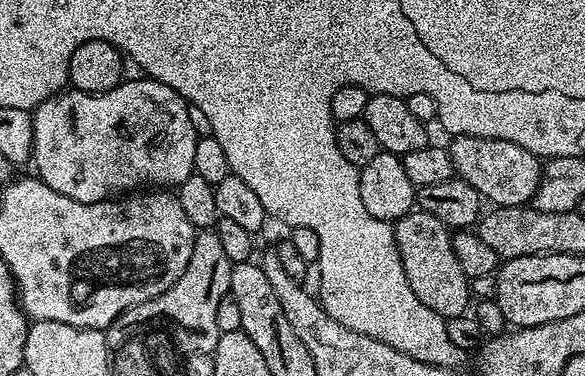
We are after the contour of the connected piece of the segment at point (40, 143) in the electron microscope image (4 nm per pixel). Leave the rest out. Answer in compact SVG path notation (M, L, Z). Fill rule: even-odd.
M150 79L123 81L116 89L104 93L64 91L50 97L33 110L34 172L53 191L61 191L61 195L81 203L109 201L148 187L178 187L195 172L193 151L197 134L187 106L177 91Z

